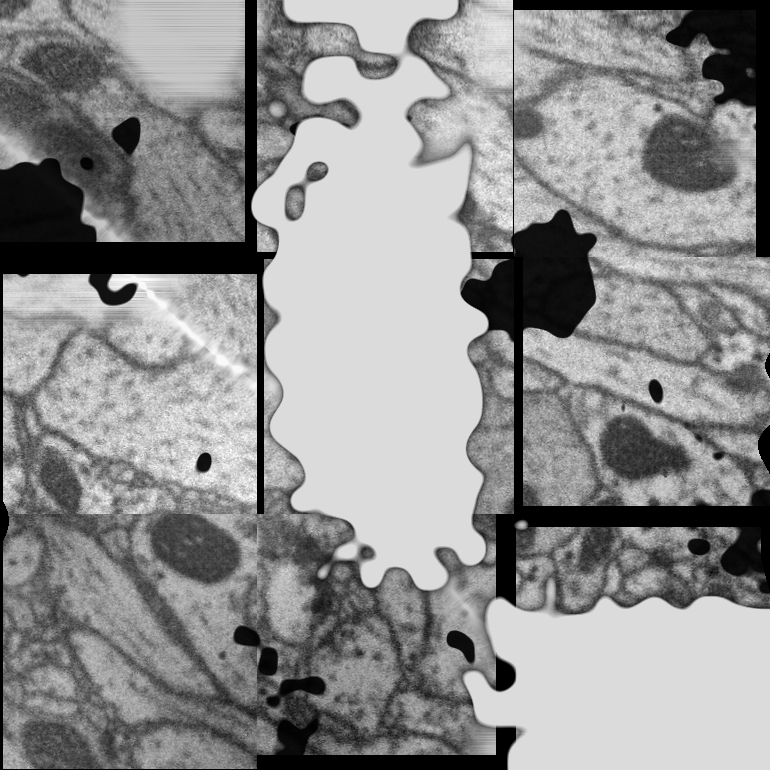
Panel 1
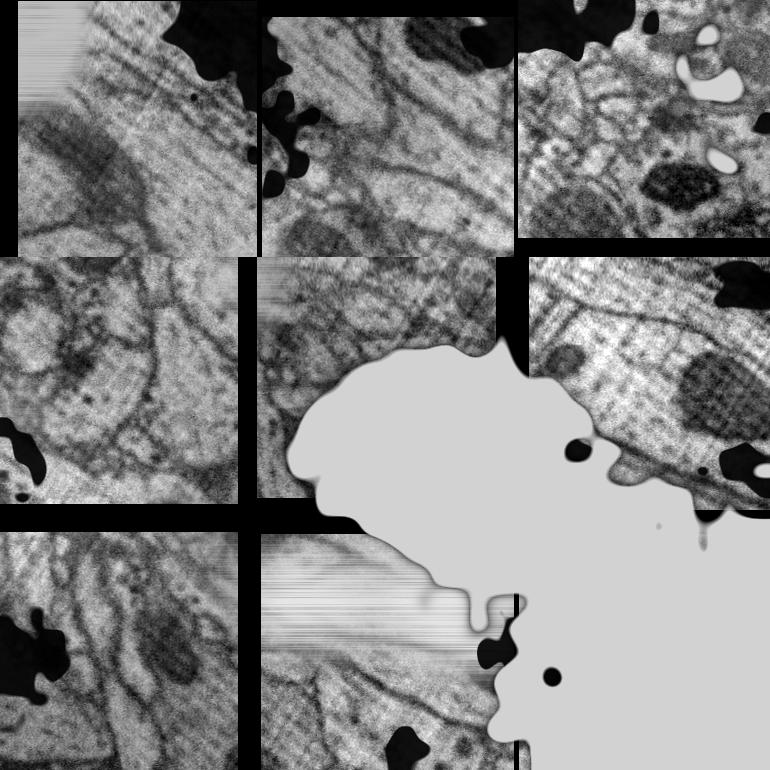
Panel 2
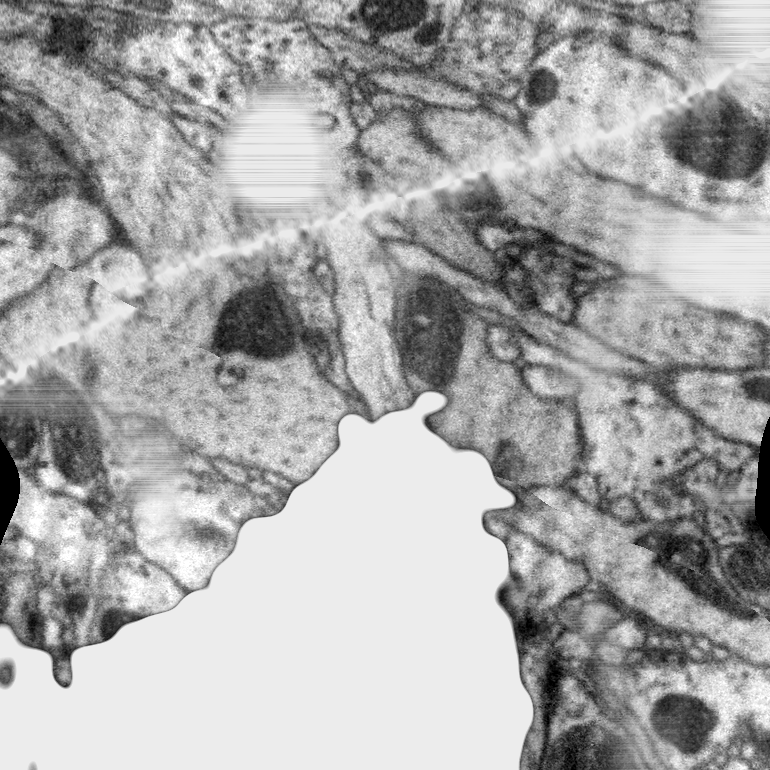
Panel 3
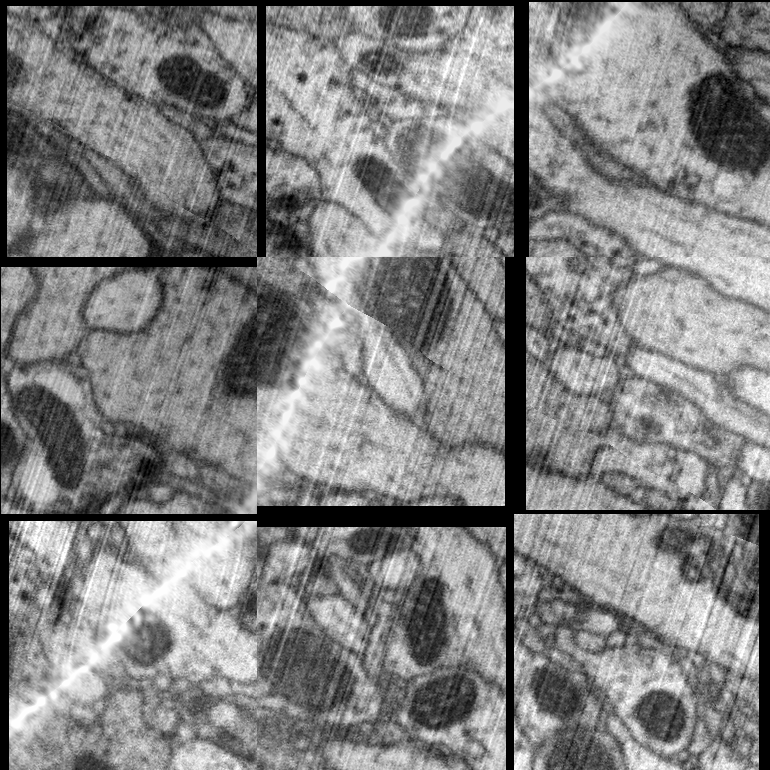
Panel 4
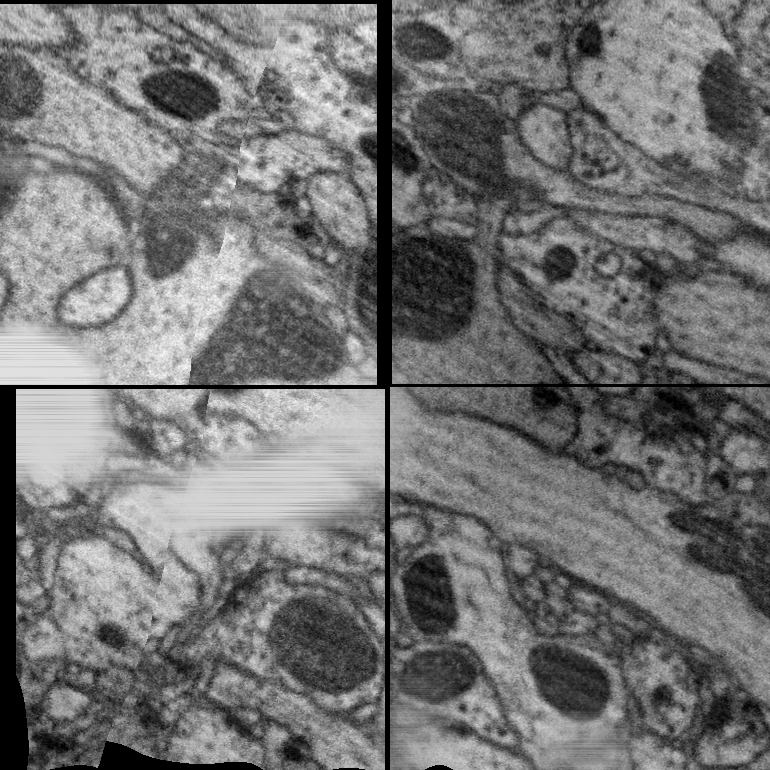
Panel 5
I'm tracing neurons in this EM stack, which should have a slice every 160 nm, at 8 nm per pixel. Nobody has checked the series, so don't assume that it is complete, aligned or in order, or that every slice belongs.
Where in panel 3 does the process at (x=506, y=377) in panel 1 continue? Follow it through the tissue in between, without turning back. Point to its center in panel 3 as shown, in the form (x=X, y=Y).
(x=550, y=384)

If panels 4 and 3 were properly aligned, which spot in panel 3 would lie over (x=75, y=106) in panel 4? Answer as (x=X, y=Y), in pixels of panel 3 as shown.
(x=66, y=98)

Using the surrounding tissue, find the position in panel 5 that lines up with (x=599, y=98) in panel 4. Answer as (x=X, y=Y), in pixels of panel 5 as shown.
(x=601, y=93)

